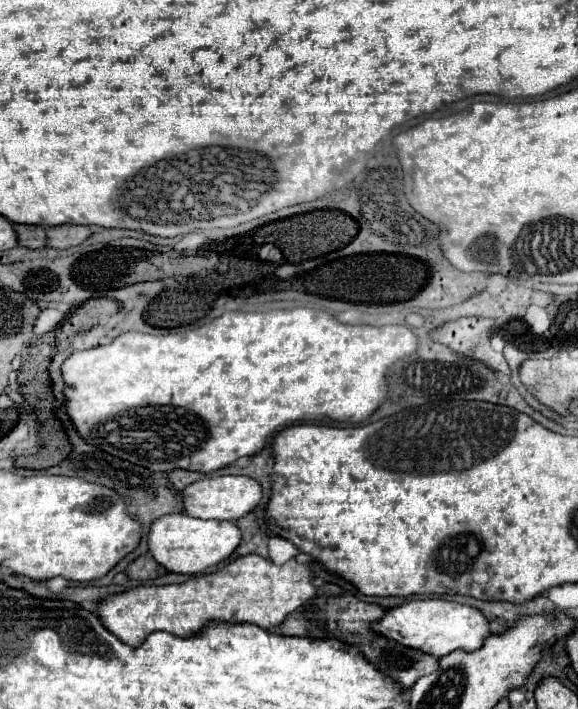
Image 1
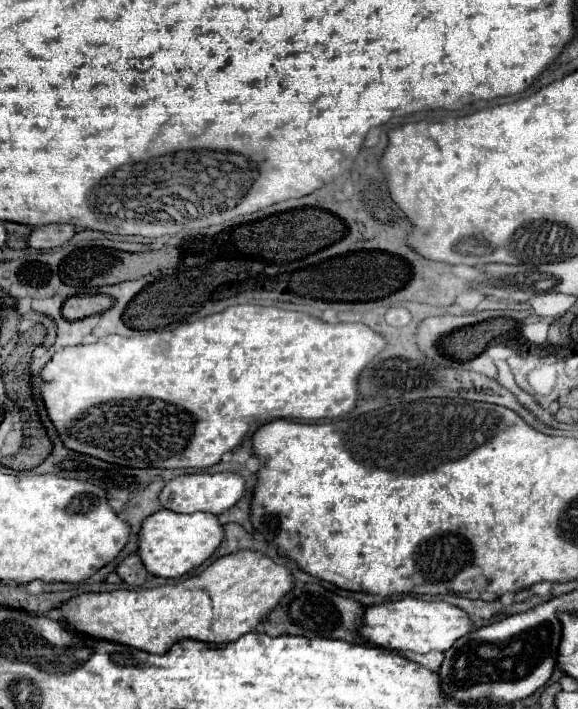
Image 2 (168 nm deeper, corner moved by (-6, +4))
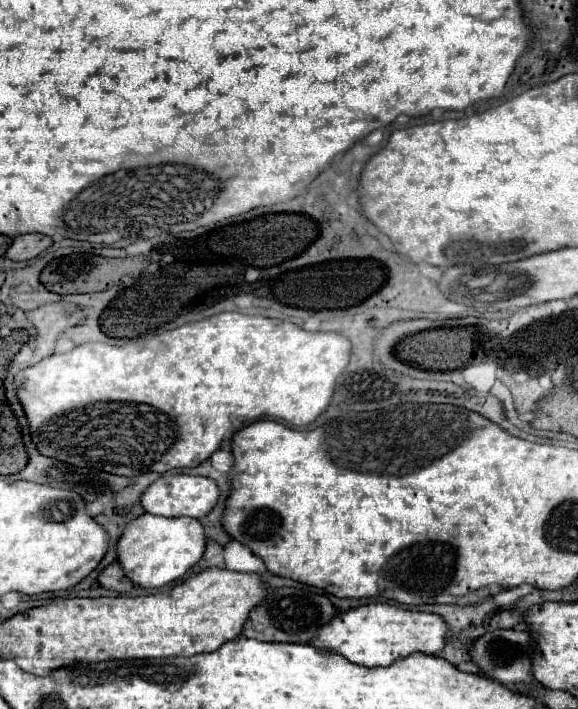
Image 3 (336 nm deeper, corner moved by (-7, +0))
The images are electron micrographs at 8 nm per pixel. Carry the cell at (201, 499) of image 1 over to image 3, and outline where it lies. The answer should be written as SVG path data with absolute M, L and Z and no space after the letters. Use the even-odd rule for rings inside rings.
M161 475L157 481L149 485L147 491L141 493L141 507L147 513L161 517L203 517L207 515L219 499L219 487L215 481L207 477L193 475Z

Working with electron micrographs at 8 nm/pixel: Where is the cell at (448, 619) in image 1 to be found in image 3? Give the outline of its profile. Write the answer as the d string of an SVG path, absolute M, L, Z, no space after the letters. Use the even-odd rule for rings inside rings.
M369 603L357 609L337 613L327 625L319 629L319 633L309 641L309 645L319 651L339 653L351 663L363 667L387 667L393 661L407 657L415 651L435 655L445 645L447 627L439 615L409 611L389 603Z

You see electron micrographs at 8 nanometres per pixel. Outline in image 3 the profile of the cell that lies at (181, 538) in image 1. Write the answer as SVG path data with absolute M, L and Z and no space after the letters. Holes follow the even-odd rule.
M143 513L123 529L117 541L117 561L125 577L131 583L145 589L157 589L177 581L201 559L203 551L205 551L203 527L197 519L189 517L167 519Z

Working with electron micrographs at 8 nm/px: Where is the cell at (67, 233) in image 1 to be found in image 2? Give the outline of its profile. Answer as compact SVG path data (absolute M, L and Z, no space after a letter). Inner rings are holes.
M66 223L64 225L42 225L32 231L32 235L28 237L28 245L34 249L52 249L52 247L64 245L74 235L76 235L74 225L66 225Z

